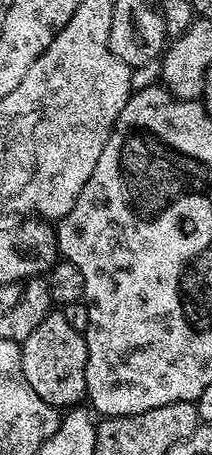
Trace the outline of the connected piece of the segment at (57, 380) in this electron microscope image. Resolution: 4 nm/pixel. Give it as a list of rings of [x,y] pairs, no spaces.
[[[61,311],[50,312],[44,319],[44,323],[40,323],[40,327],[36,327],[36,331],[32,331],[32,335],[28,335],[28,339],[21,342],[21,347],[24,379],[28,379],[28,383],[32,383],[32,391],[36,391],[36,395],[40,395],[40,399],[44,399],[44,403],[55,407],[74,407],[85,398],[86,338],[76,331],[76,327],[69,325],[68,319],[64,319]]]

